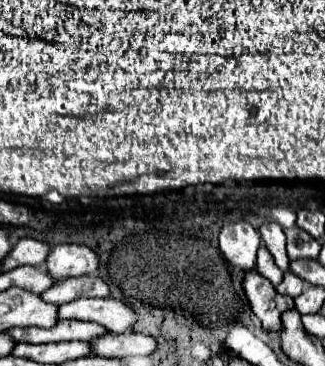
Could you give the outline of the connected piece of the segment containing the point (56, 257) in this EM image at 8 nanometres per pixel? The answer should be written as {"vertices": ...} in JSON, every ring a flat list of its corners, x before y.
{"vertices":[[77,243,55,245,45,261,45,271,55,279,89,275,95,273,97,267,99,267,97,255,89,247]]}

